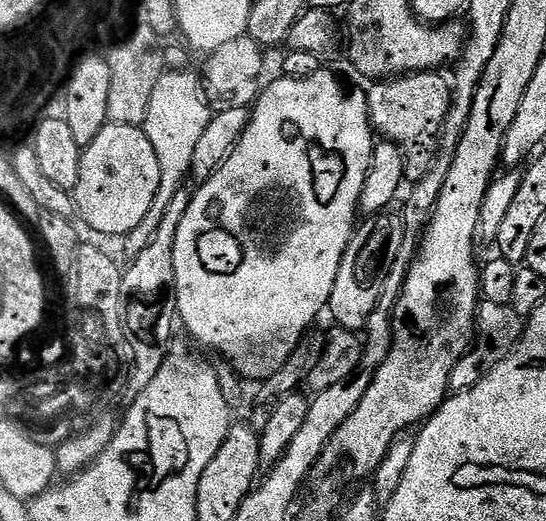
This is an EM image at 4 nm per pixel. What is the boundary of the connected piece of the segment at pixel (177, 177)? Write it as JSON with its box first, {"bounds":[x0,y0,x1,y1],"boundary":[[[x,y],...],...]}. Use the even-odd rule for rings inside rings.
{"bounds":[125,70,212,256],"boundary":[[[174,70],[171,74],[160,74],[151,99],[148,100],[144,123],[148,140],[152,140],[152,148],[156,148],[156,160],[160,160],[160,188],[144,220],[140,220],[140,224],[136,224],[136,228],[132,228],[132,232],[125,235],[127,255],[133,256],[148,248],[152,236],[156,236],[156,228],[168,209],[168,203],[172,201],[172,196],[176,196],[178,190],[183,189],[185,182],[182,181],[187,181],[194,149],[204,133],[204,128],[208,128],[211,117],[212,106],[206,99],[206,87],[197,73],[194,75],[186,70]]]}

